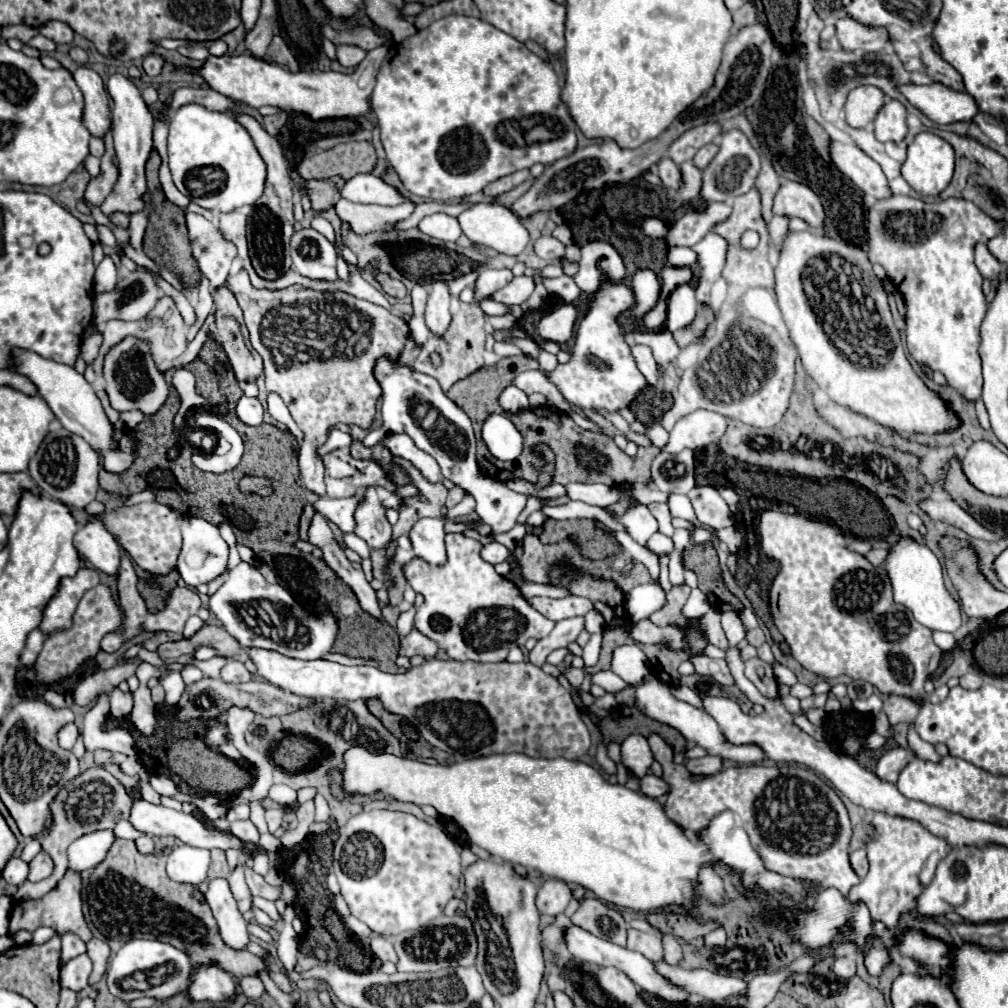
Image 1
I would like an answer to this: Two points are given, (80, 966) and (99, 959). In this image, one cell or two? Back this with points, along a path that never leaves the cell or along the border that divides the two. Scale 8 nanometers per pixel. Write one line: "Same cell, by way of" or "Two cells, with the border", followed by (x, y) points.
Two cells, with the border (87, 953), (93, 964), (93, 970), (88, 980), (89, 988)

